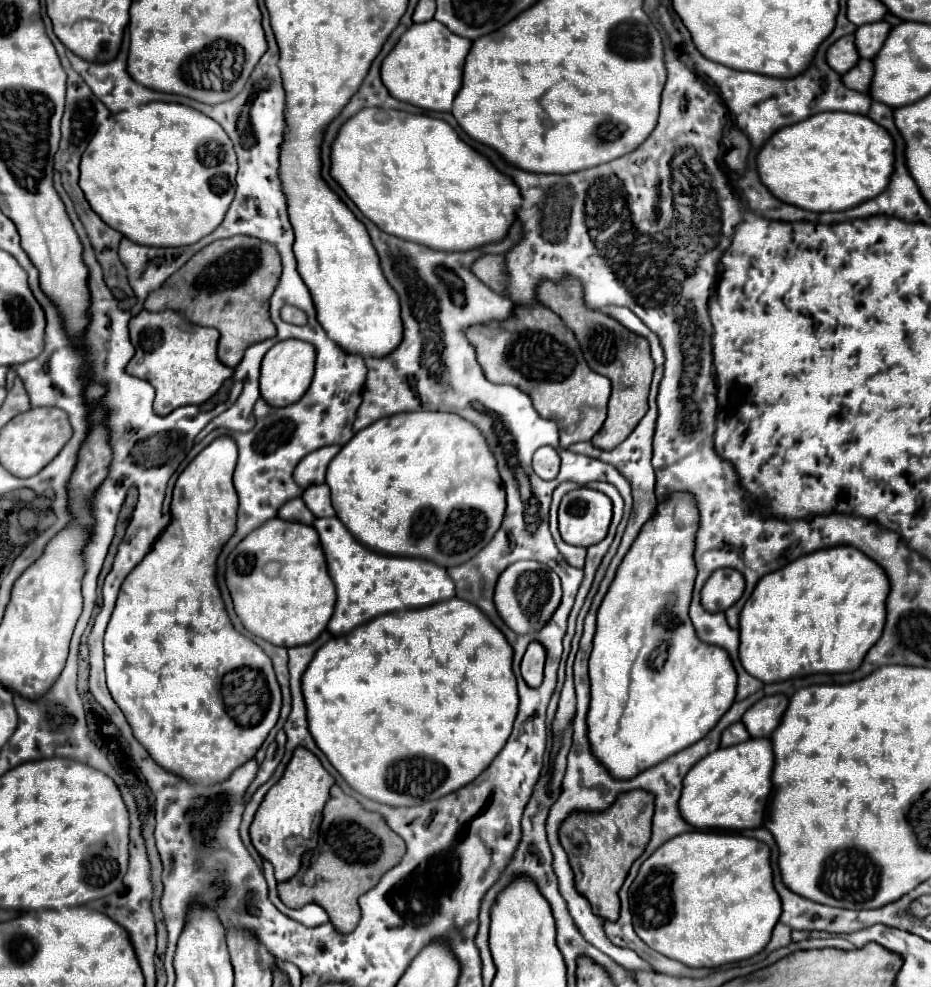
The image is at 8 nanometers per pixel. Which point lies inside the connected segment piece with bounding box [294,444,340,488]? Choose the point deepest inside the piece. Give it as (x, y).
(312, 470)

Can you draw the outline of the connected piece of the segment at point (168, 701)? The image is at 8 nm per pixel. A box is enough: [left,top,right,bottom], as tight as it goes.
[104,436,282,784]

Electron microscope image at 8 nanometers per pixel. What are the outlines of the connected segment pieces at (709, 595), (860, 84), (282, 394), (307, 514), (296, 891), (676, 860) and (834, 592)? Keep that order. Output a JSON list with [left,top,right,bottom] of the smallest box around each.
[[700,568,744,612],[842,60,872,92],[260,340,316,408],[278,498,314,524],[278,786,404,934],[630,832,782,968],[740,546,890,684]]

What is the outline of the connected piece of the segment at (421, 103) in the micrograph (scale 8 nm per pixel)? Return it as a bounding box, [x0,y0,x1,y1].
[380,20,470,112]

